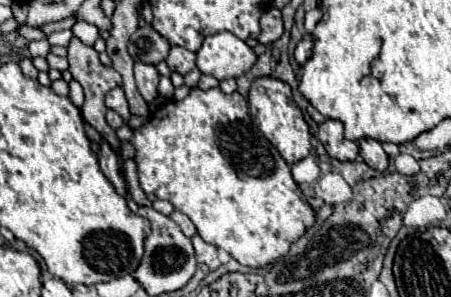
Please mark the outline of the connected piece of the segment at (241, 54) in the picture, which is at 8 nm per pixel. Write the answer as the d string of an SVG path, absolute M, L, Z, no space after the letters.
M217 32L203 40L197 50L197 68L217 80L237 78L255 62L255 52L231 32Z

